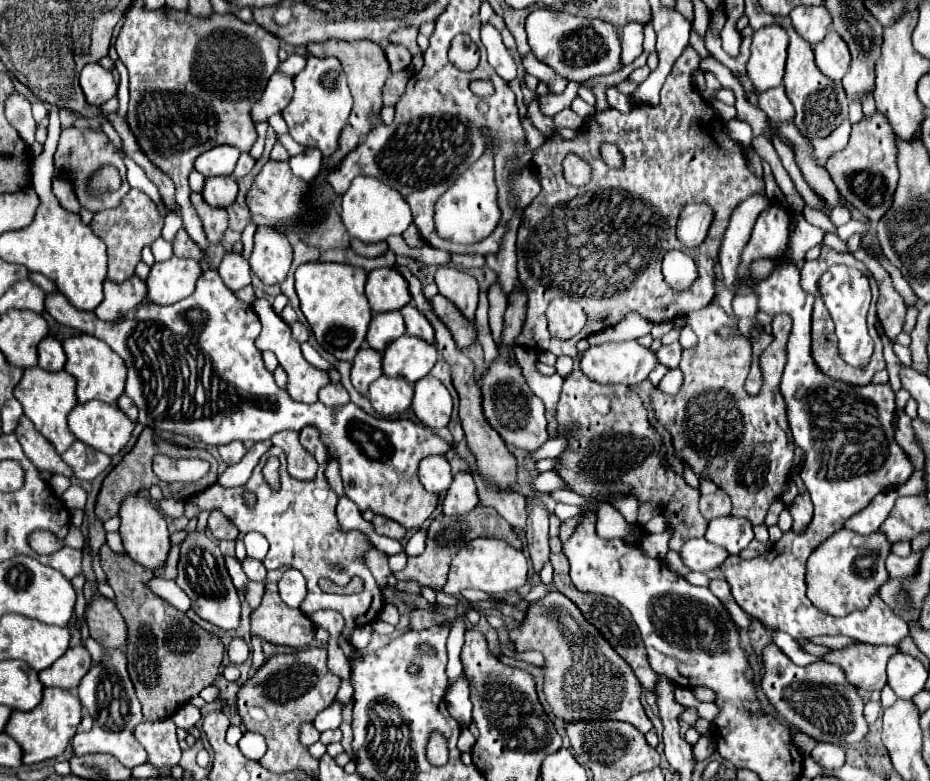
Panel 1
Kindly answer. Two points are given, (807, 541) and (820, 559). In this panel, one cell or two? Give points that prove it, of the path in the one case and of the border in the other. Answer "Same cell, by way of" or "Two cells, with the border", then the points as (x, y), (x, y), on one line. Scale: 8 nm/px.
Two cells, with the border (845, 526), (827, 540), (824, 540), (811, 553), (807, 561), (807, 595), (821, 611), (828, 613)

